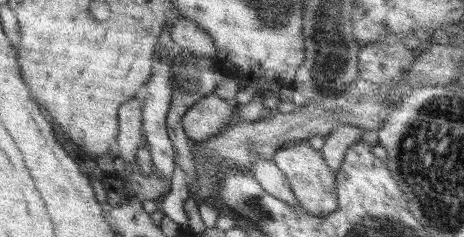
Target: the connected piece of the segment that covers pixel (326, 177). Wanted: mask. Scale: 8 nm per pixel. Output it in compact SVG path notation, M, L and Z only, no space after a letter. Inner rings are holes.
M298 141L281 147L273 157L273 163L286 175L291 190L301 207L310 215L327 215L338 209L340 189L338 179L330 172L319 151L312 149L307 141Z

